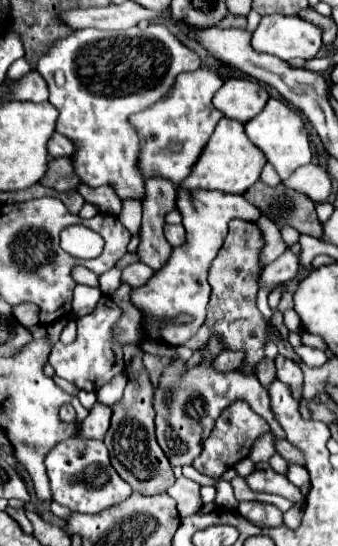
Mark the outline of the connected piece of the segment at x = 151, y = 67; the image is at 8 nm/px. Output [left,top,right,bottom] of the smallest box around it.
[38,24,200,198]

